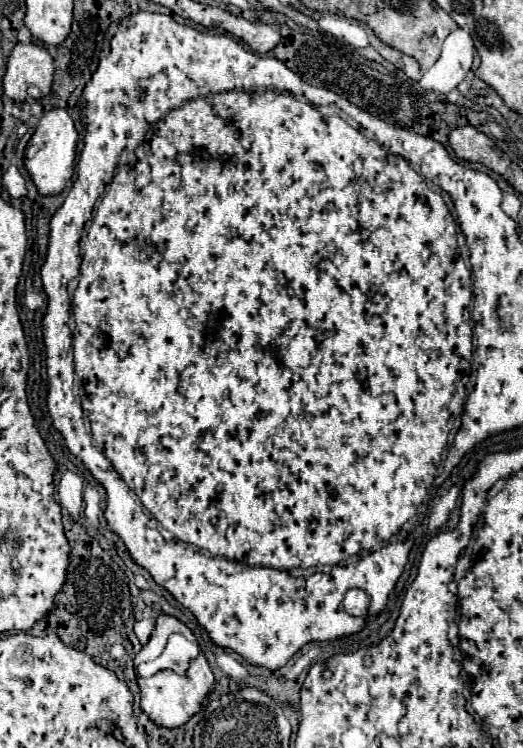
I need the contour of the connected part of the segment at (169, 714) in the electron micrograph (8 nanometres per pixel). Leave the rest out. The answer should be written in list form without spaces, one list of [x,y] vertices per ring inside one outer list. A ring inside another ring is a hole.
[[[198,656],[192,660],[192,668],[188,668],[186,676],[178,676],[172,670],[160,670],[152,678],[138,678],[138,686],[142,692],[140,708],[150,720],[162,728],[180,728],[200,710],[204,698],[214,690],[214,674],[206,658]]]

